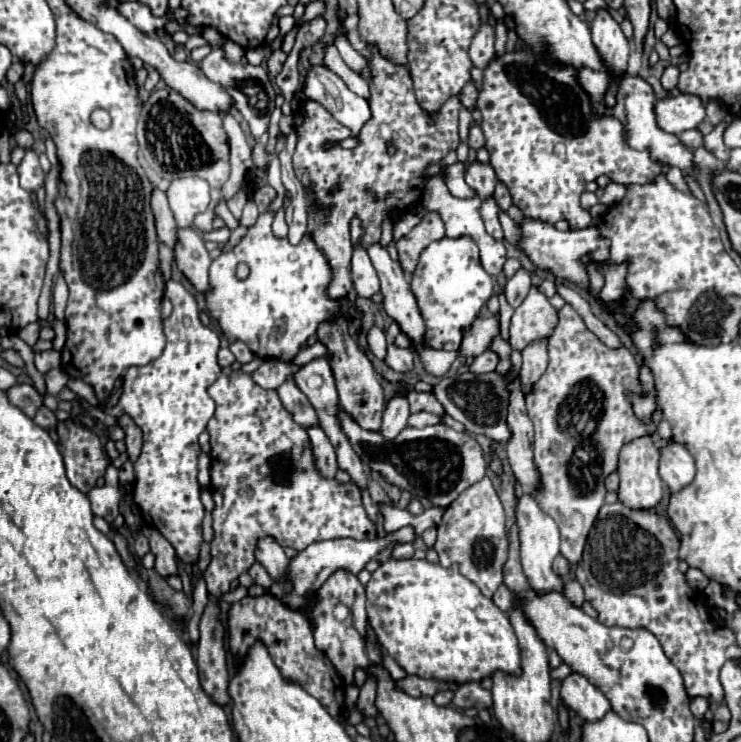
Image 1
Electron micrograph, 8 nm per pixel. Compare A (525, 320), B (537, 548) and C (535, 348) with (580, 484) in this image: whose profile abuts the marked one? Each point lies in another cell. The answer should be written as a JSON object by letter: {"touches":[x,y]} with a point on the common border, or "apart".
{"A":{"touches":[555,326]},"B":{"touches":[551,517]},"C":{"touches":[545,368]}}

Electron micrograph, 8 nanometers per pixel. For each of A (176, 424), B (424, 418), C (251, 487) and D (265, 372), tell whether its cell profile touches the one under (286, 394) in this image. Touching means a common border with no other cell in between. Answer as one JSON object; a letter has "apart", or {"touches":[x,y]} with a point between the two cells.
{"A":"apart","B":"apart","C":{"touches":[289,411]},"D":{"touches":[283,382]}}

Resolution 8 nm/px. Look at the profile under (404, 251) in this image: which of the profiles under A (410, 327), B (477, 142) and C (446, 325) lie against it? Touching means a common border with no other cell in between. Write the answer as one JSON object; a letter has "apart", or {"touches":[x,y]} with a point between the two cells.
{"A":{"touches":[402,268]},"B":"apart","C":{"touches":[422,251]}}

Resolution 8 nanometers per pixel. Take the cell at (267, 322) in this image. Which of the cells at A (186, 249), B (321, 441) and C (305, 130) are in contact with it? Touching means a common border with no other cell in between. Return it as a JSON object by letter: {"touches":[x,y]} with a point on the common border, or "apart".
{"A":{"touches":[208,276]},"B":"apart","C":{"touches":[328,266]}}

